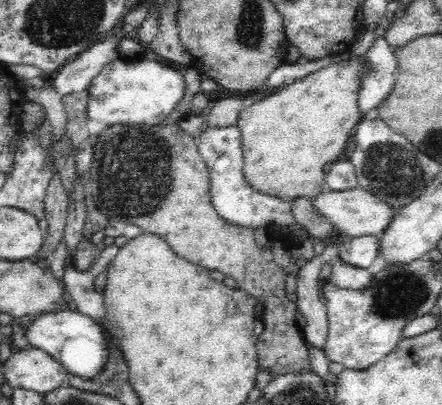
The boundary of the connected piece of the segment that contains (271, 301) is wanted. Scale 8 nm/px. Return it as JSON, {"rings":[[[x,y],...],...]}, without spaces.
{"rings":[[[176,123],[169,127],[126,124],[108,126],[98,135],[93,147],[96,162],[89,172],[91,179],[88,193],[95,206],[108,219],[134,224],[140,228],[141,233],[164,238],[179,257],[206,271],[218,271],[233,278],[241,290],[263,304],[263,311],[258,317],[263,323],[264,331],[256,344],[259,370],[268,372],[270,378],[284,376],[285,373],[311,372],[310,349],[302,337],[300,327],[294,321],[297,310],[288,298],[291,293],[284,285],[287,274],[274,262],[272,249],[258,244],[254,228],[231,224],[214,209],[210,197],[210,169],[197,147],[196,140],[179,129]]]}

